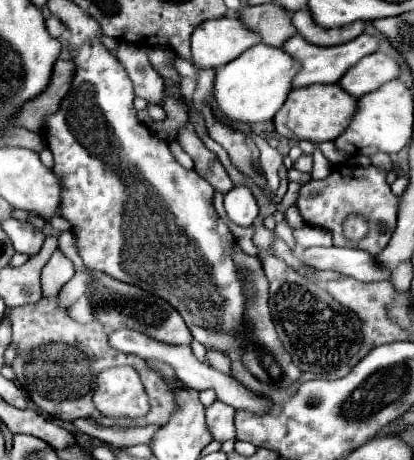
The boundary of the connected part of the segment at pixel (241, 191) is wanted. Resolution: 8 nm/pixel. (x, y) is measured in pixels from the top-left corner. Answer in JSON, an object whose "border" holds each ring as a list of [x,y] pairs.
{"border":[[[235,185],[227,195],[225,195],[225,211],[229,219],[237,225],[251,225],[255,217],[259,215],[259,207],[255,203],[253,193],[245,185]]]}

